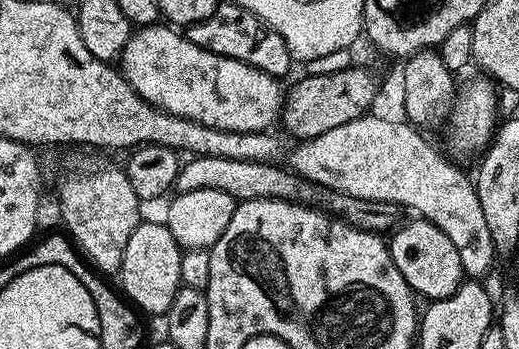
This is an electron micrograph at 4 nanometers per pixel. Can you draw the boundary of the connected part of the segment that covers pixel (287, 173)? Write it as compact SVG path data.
M192 156L184 160L179 167L179 174L175 180L174 192L176 194L188 193L189 191L201 191L202 189L216 189L225 191L236 202L248 201L249 199L281 199L293 201L303 199L310 189L312 182L304 181L290 168L278 169L278 164L270 161L242 161L241 159L225 159L224 157L197 157Z

